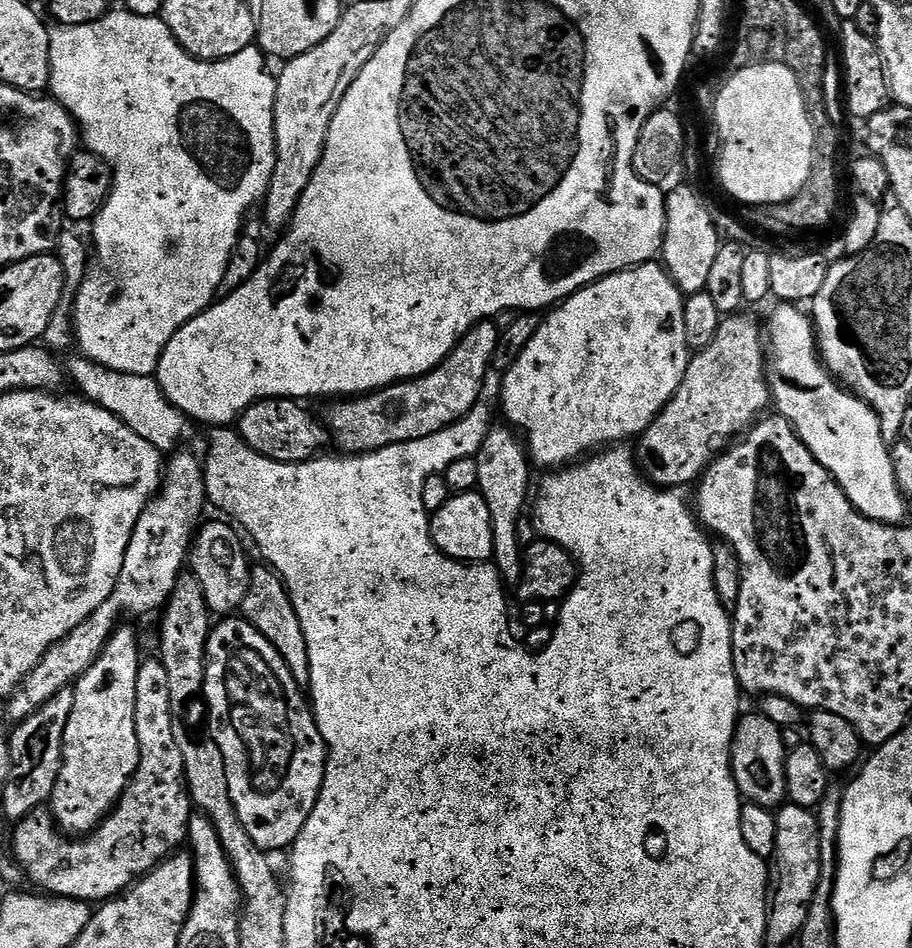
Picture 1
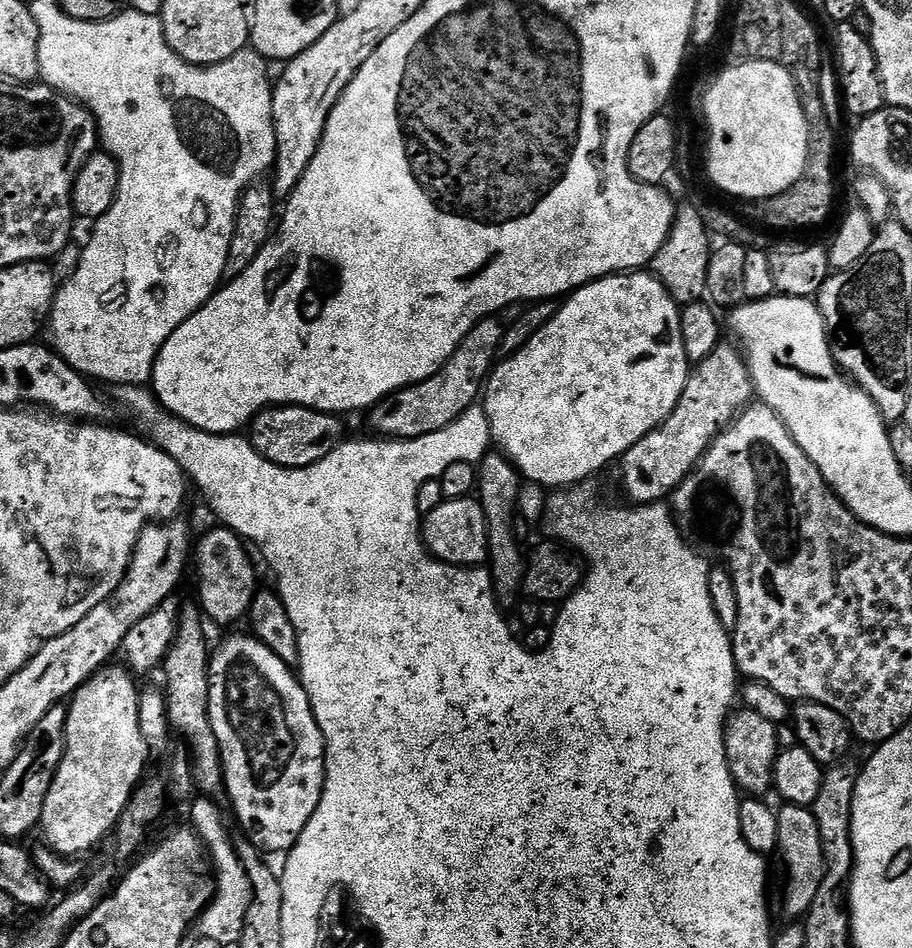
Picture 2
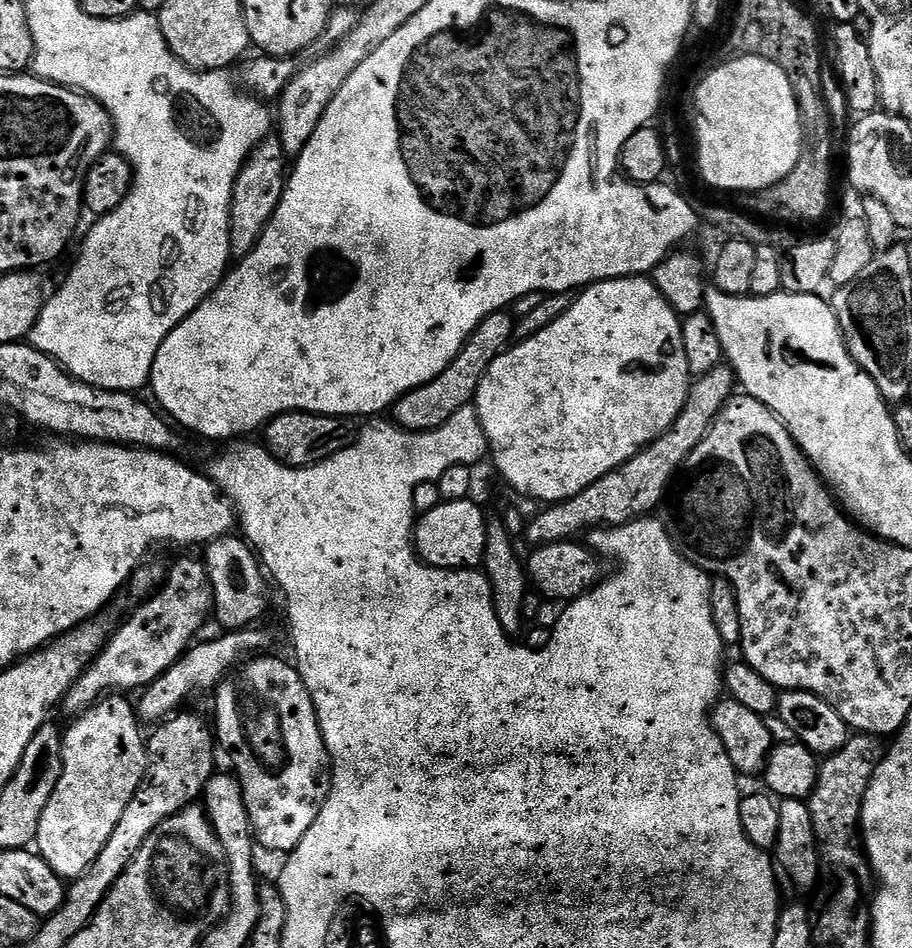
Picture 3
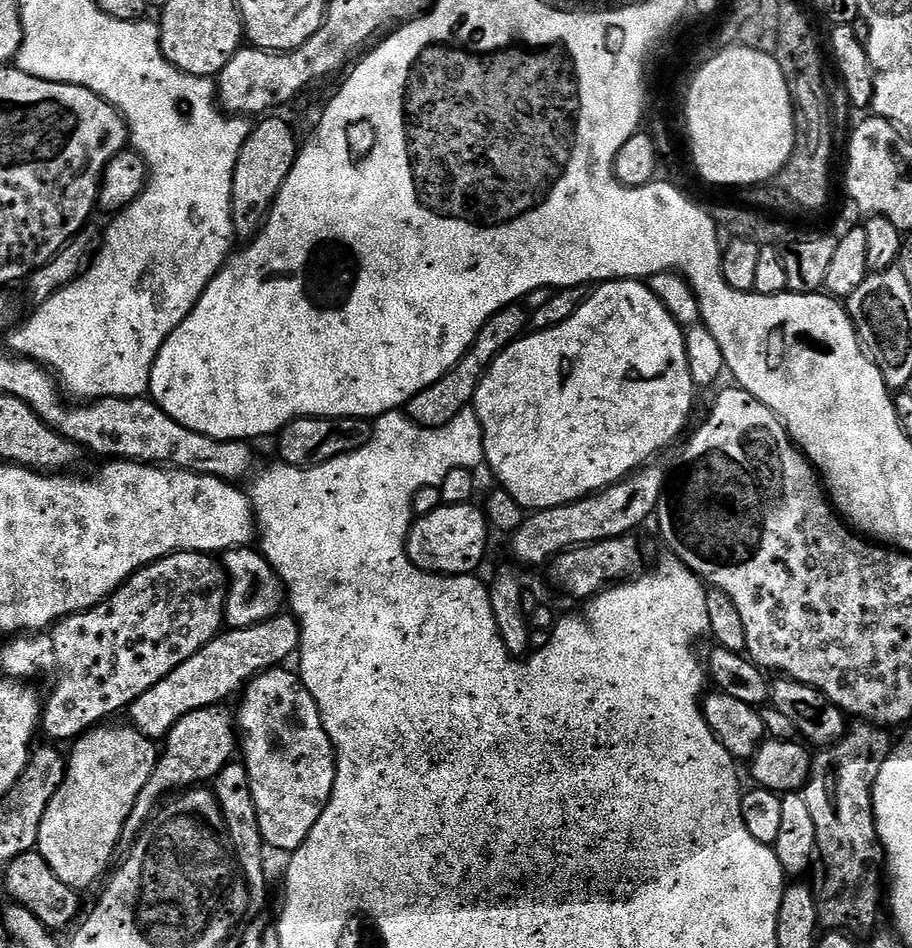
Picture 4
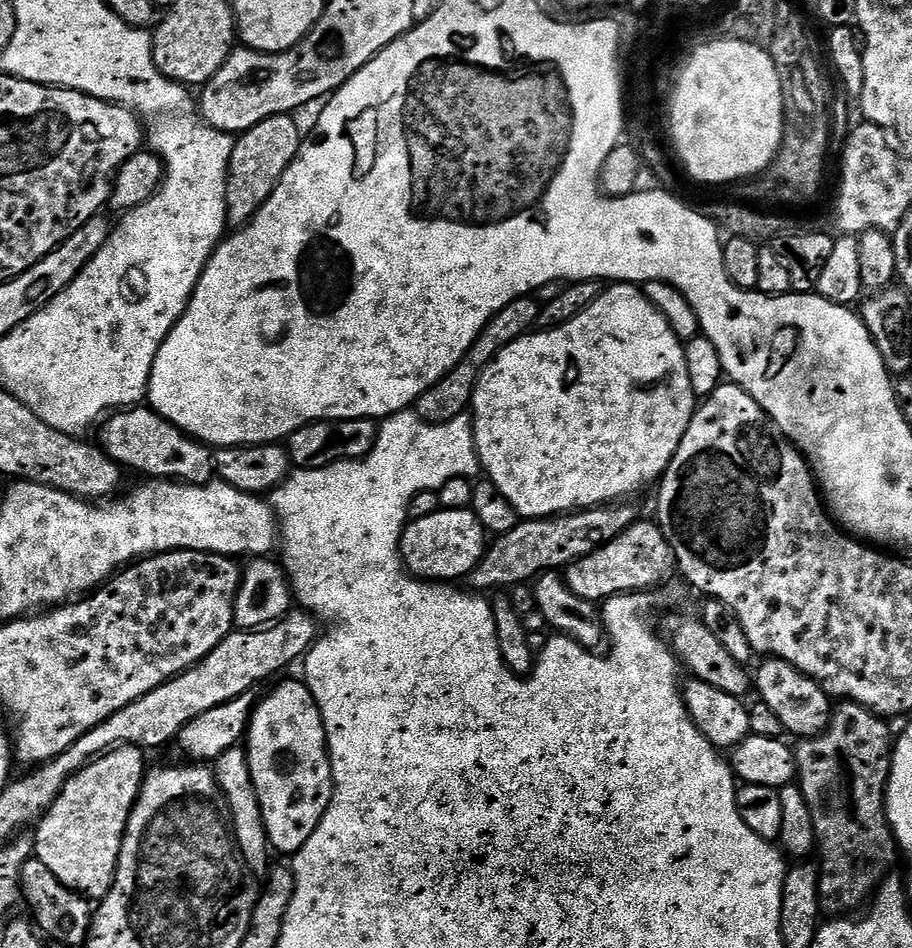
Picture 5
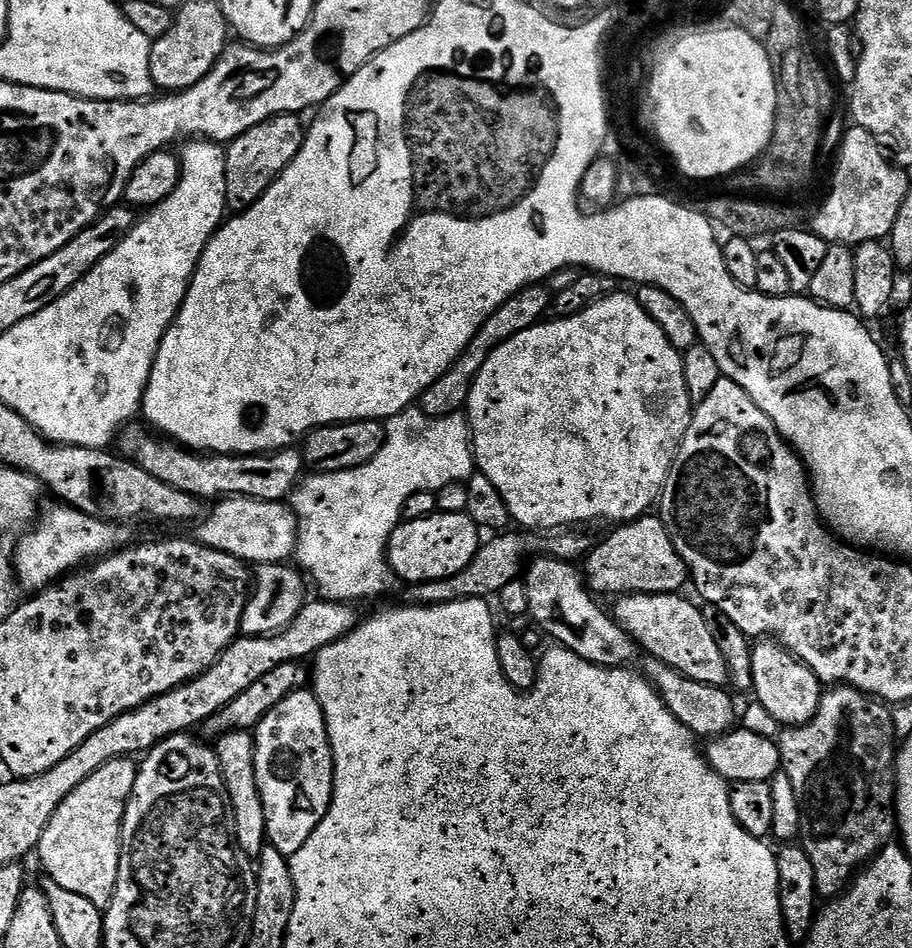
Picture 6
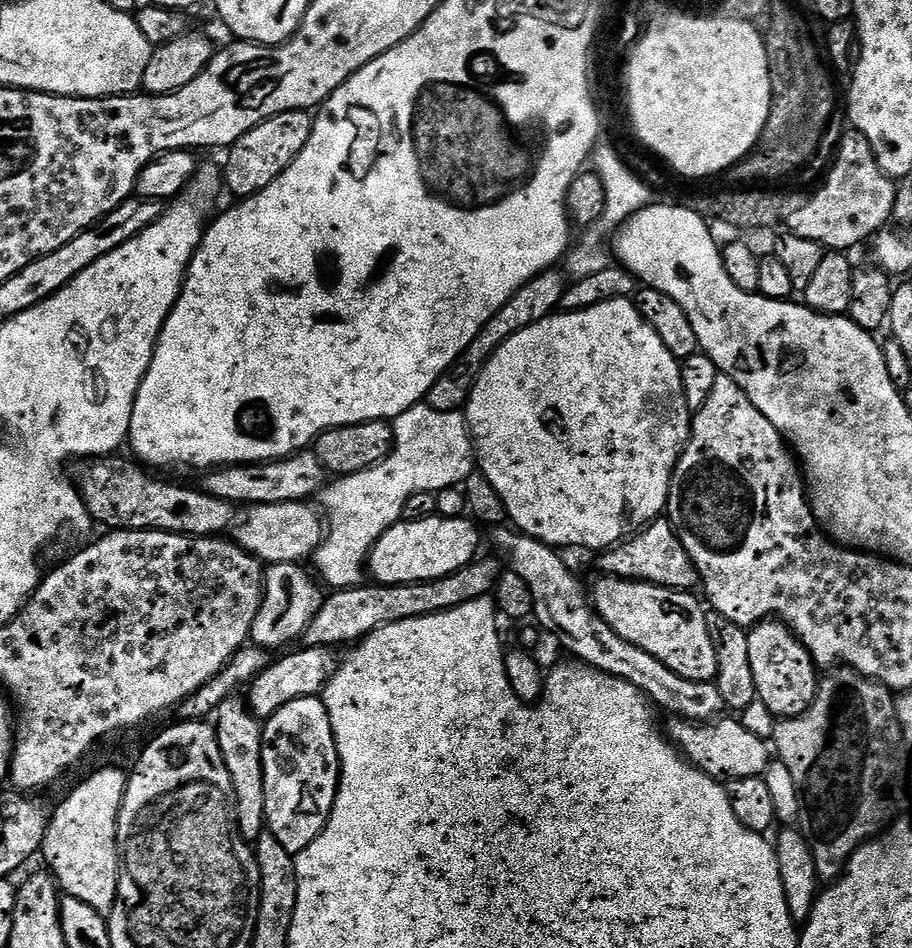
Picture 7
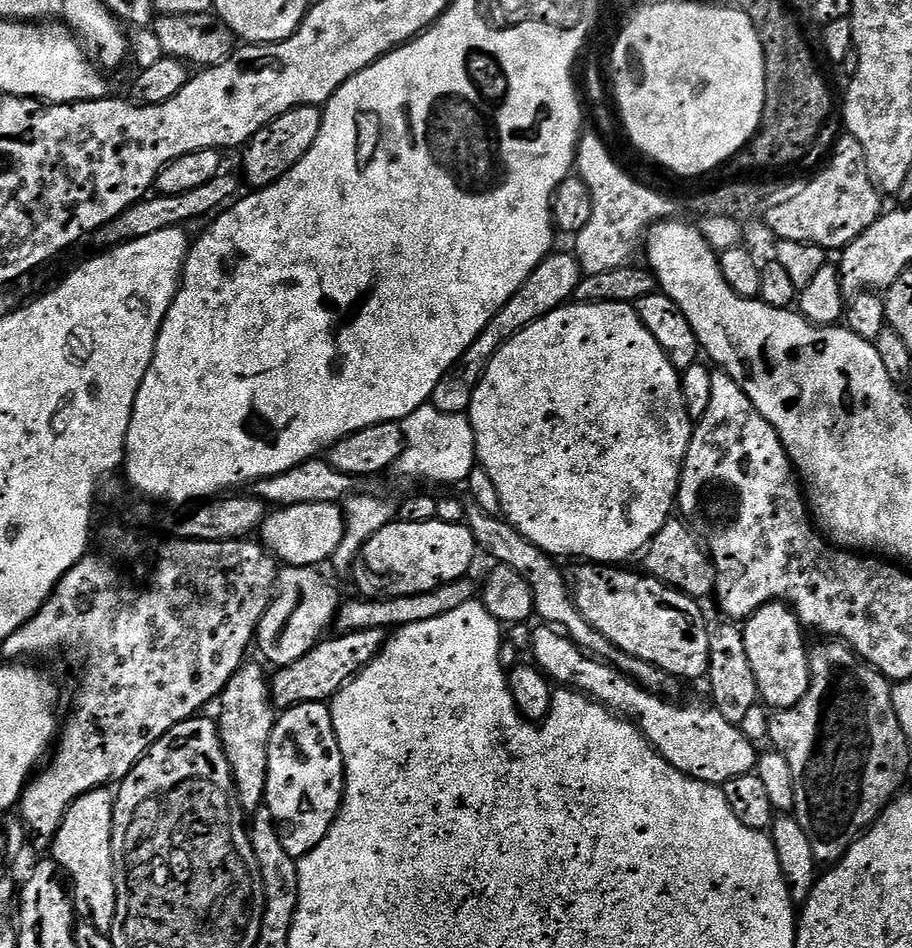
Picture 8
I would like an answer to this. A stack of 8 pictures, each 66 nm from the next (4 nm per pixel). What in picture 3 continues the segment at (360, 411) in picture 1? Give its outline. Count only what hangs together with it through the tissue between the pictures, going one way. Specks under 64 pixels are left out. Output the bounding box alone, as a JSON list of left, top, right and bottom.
[391,311,516,432]

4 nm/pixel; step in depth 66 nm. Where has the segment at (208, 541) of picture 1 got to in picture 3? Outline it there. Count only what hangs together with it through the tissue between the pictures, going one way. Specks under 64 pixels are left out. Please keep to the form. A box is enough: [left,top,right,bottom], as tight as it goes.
[202,534,269,630]

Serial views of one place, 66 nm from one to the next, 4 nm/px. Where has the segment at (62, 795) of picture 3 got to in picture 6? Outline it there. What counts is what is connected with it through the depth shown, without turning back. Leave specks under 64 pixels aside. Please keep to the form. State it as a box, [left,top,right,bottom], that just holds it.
[38,758,137,910]

